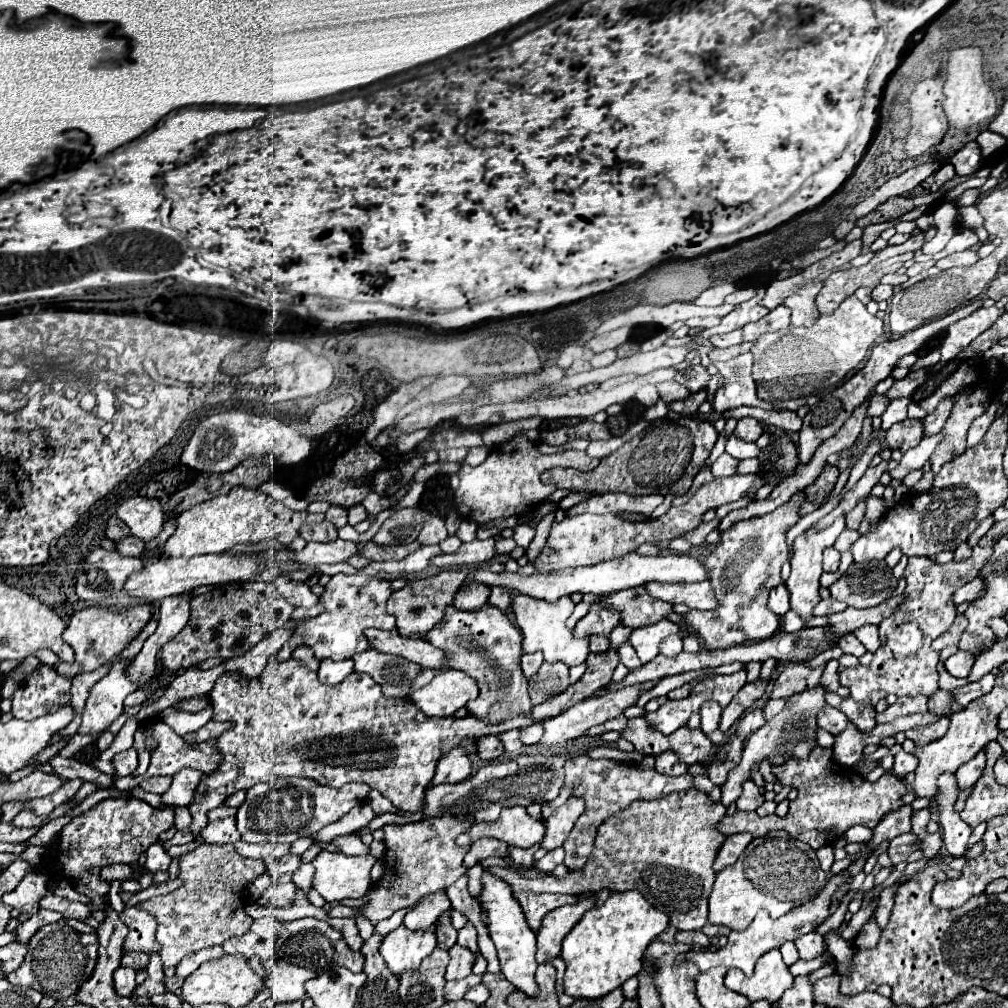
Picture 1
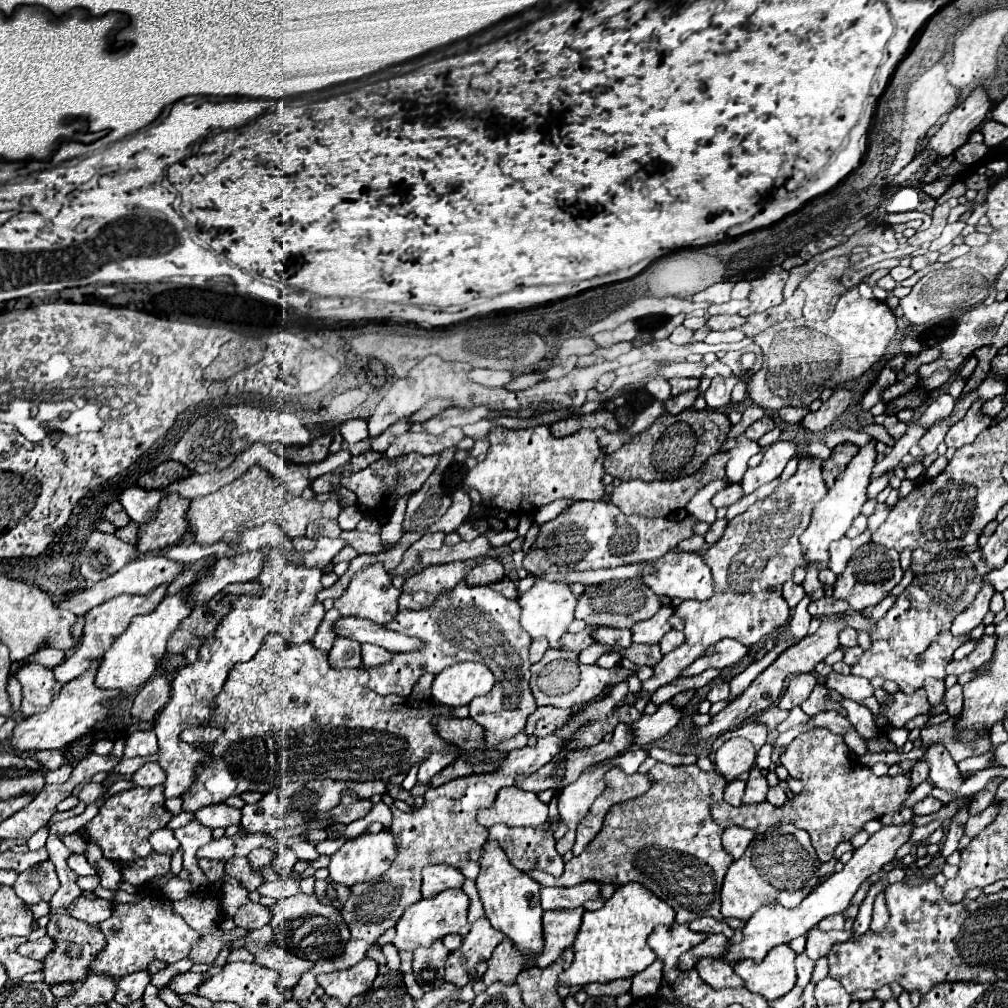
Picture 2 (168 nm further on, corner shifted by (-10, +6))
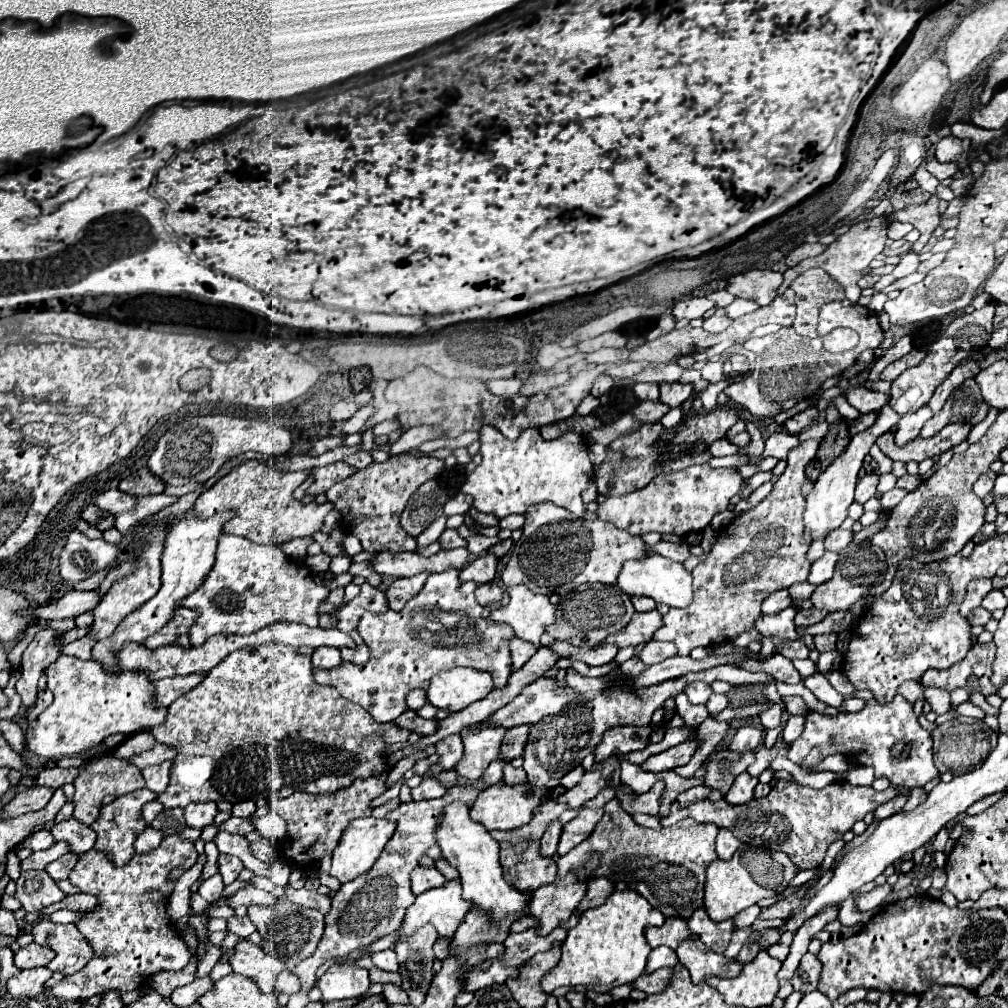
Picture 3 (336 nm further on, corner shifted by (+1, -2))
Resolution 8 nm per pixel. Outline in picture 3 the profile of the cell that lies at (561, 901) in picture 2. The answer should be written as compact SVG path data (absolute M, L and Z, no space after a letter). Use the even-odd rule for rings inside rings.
M592 878L586 886L586 894L584 894L582 902L576 906L576 912L582 914L584 910L590 910L590 908L604 904L612 890L614 890L614 882L610 882L606 878Z

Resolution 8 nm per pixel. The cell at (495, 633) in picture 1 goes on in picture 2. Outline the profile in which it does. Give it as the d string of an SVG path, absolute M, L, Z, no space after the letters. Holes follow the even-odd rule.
M461 580L449 594L443 594L425 610L399 610L397 618L385 624L385 628L415 636L425 642L425 646L419 652L397 652L393 660L381 666L367 668L361 664L361 668L369 670L367 686L373 692L381 696L409 696L421 674L439 674L451 664L473 660L487 664L495 674L493 690L469 704L469 716L485 730L487 750L493 750L499 742L517 736L525 728L527 716L535 710L535 698L529 690L531 638L519 624L517 600L509 600L489 586L467 586L467 582Z

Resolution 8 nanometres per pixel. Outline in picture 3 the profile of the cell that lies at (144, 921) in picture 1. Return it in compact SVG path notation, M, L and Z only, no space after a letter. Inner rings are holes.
M166 836L156 850L150 854L136 854L120 868L98 850L86 852L70 872L70 882L82 892L98 896L98 906L76 924L92 944L94 958L80 972L64 976L52 986L52 994L56 998L84 1002L112 988L124 992L134 990L142 986L146 976L160 970L182 970L190 962L190 948L180 936L176 936L172 920L166 916L166 902L174 888L174 882L168 882L168 872L174 866L190 868L196 858L198 852L194 850L194 844L178 840L178 836Z

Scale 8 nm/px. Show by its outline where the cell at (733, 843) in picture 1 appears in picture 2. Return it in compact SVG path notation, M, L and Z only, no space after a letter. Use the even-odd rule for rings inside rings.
M731 826L723 832L723 848L737 860L743 856L745 848L749 846L749 842L753 840L755 832L741 828L741 826Z

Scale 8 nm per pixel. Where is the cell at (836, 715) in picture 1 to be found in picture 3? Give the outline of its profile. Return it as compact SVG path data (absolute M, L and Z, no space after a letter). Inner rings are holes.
M786 696L786 698L782 698L782 700L786 702L788 714L800 714L800 716L804 716L806 712L810 712L810 708L806 706L806 702L804 702L800 696Z

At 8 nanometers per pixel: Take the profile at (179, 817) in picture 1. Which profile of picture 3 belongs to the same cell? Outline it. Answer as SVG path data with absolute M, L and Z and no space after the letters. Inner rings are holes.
M152 800L152 802L144 804L144 808L142 808L142 818L150 824L160 812L162 812L162 804L160 804L158 800Z

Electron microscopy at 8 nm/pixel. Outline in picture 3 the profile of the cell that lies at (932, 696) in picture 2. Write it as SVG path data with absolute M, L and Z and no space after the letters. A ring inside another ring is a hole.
M904 682L898 686L898 694L902 694L908 702L916 704L918 700L924 700L924 686L920 682Z

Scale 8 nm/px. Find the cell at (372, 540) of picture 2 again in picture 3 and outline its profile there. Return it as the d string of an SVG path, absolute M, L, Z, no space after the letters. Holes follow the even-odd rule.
M318 532L314 538L320 542L320 546L322 546L322 552L324 552L324 554L328 554L328 556L340 556L340 554L344 554L344 548L342 548L336 540L332 540L328 534Z

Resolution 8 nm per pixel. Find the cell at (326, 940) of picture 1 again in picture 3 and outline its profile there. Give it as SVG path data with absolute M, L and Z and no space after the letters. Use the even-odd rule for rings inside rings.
M288 900L276 902L274 906L250 906L248 918L256 924L260 936L262 936L262 948L268 954L274 954L276 958L282 958L286 962L288 970L298 966L300 960L306 960L314 954L322 932L324 932L324 916L318 910L300 908Z

